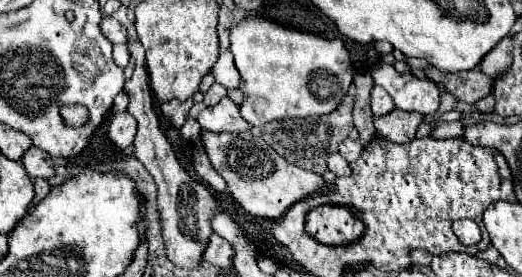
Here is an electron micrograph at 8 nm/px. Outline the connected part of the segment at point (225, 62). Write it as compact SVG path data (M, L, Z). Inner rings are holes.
M226 50L220 54L218 62L212 66L212 74L216 76L216 82L222 84L224 88L232 90L232 88L238 88L240 84L240 76L236 72L236 66L234 66L234 60L232 60L232 52Z

